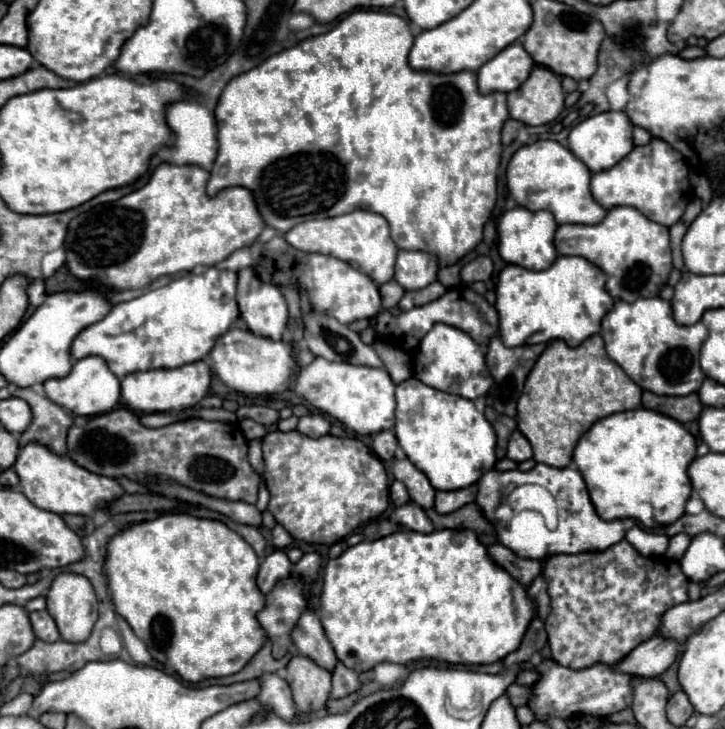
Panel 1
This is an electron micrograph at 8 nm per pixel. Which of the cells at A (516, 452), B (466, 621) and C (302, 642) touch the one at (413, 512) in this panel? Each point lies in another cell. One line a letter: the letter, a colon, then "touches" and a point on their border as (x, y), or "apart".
A: apart
B: touches (417, 531)
C: apart

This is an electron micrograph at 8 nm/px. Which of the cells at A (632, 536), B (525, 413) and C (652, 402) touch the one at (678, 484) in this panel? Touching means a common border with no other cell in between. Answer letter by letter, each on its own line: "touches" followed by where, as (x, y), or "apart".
A: touches (646, 528)
B: touches (593, 424)
C: touches (662, 414)

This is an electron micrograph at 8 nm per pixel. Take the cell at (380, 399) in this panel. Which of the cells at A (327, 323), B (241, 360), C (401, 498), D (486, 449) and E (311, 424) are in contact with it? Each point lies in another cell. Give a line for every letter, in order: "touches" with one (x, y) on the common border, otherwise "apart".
A: touches (347, 362)
B: touches (293, 379)
C: apart
D: touches (395, 406)
E: touches (323, 414)

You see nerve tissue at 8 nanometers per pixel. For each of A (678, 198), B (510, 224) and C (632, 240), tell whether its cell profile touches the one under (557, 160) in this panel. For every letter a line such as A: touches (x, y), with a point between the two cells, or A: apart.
A: touches (593, 197)
B: touches (538, 210)
C: touches (584, 223)

